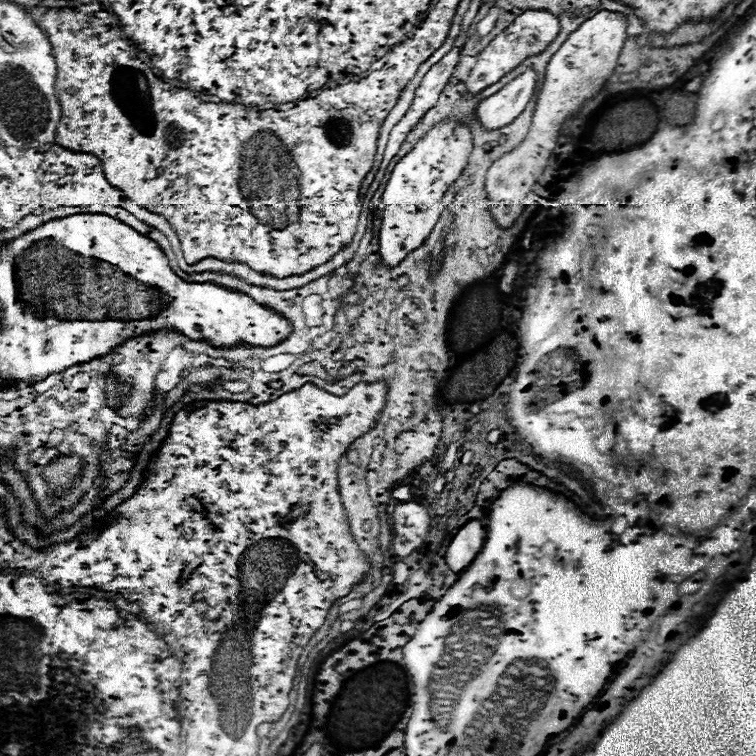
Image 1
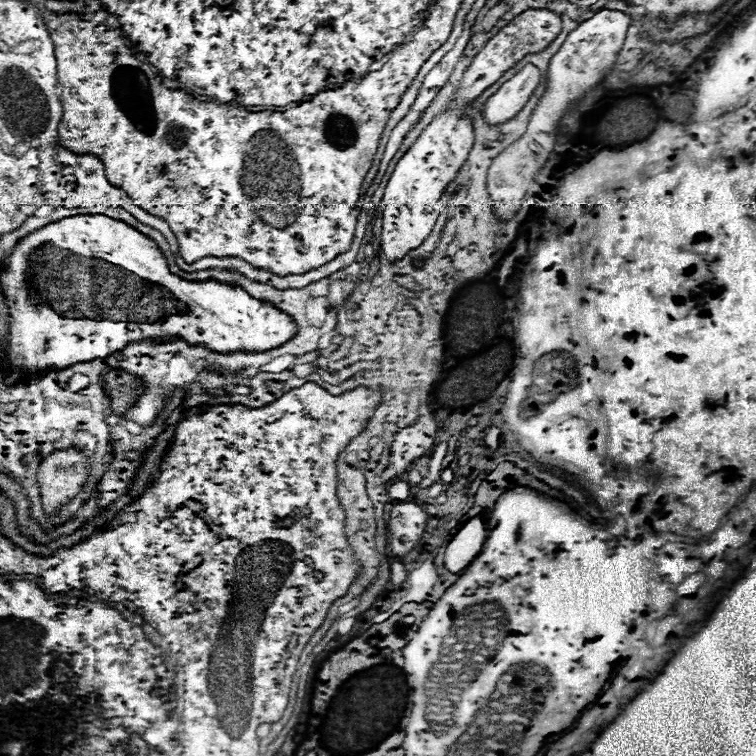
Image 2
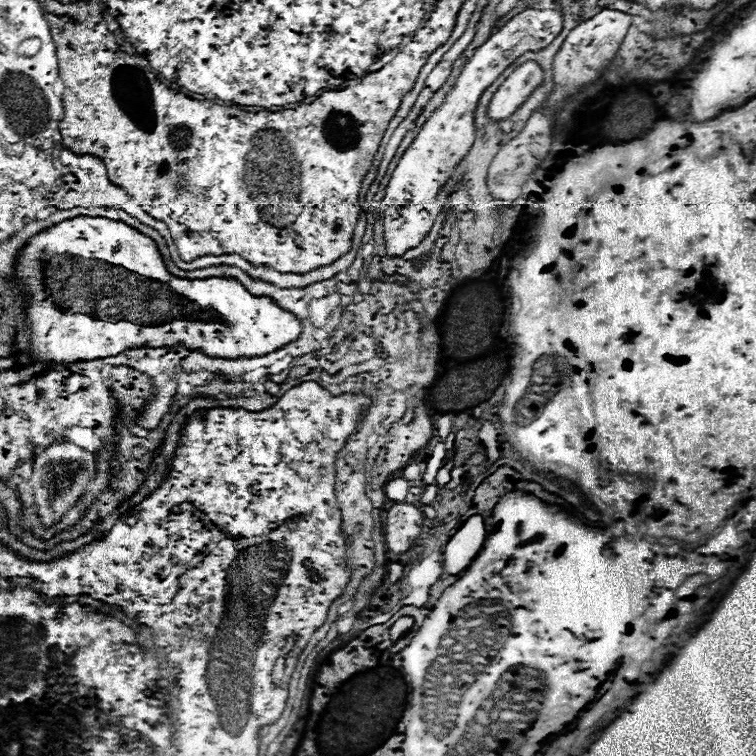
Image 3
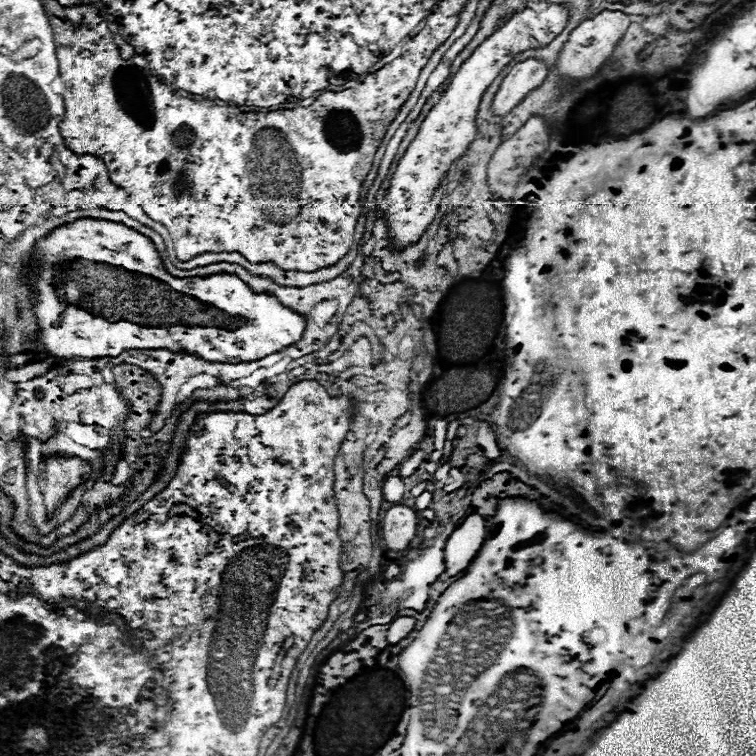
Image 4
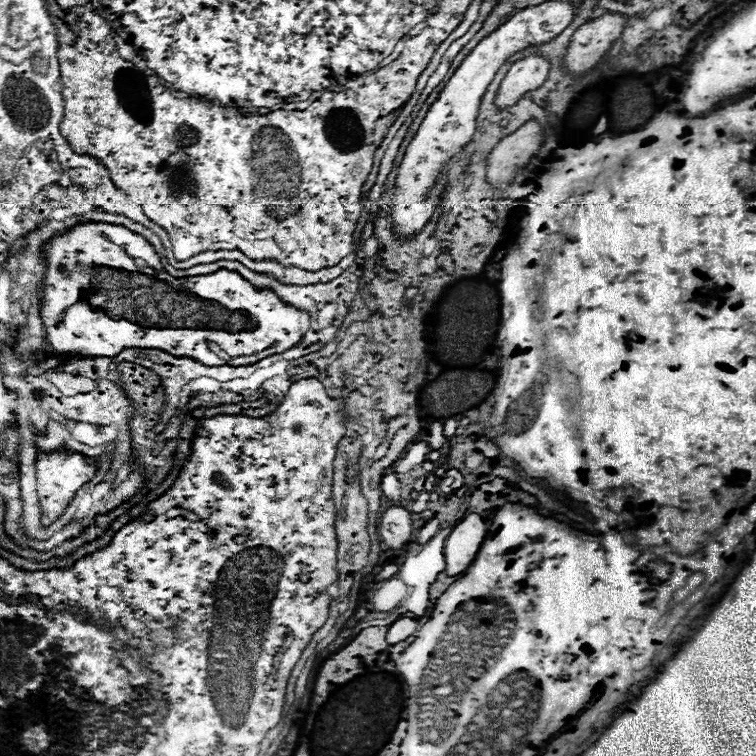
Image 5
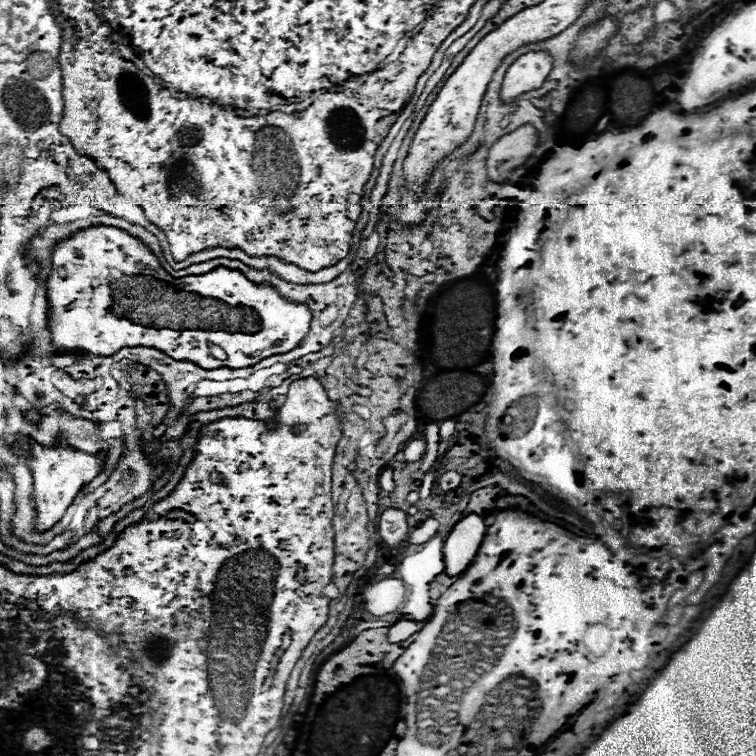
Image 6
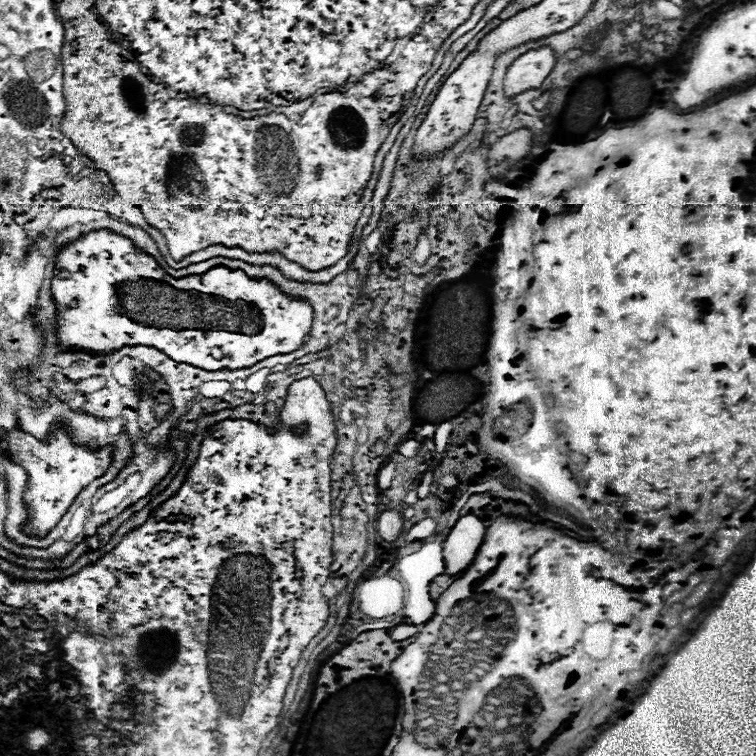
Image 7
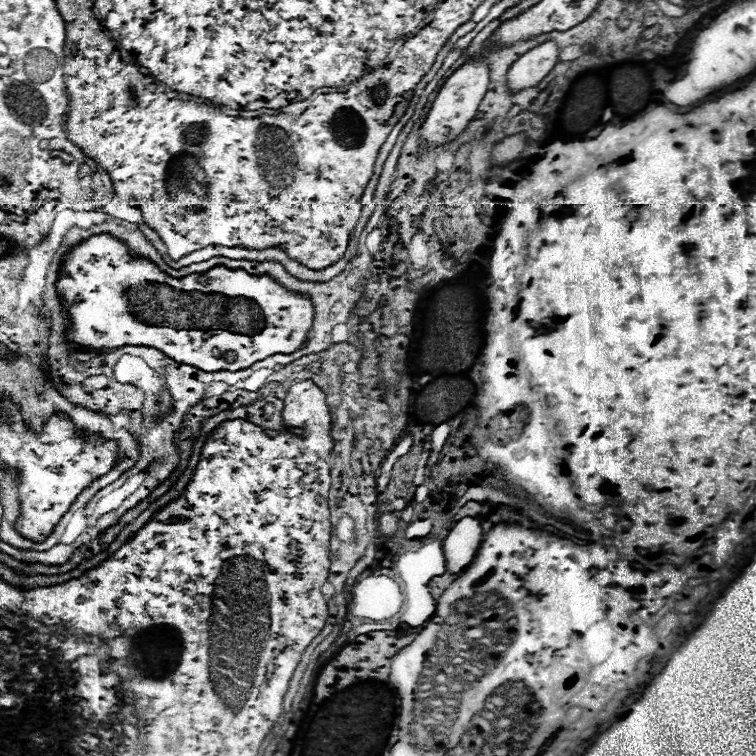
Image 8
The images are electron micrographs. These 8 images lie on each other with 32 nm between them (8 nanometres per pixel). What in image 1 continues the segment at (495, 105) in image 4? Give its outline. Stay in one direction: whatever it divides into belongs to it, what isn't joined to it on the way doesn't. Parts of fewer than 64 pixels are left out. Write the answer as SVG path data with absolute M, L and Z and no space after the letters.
M526 70L522 76L504 86L504 90L482 100L476 106L474 114L486 130L498 130L502 126L508 126L524 112L528 100L534 94L534 88L536 74L532 70Z

